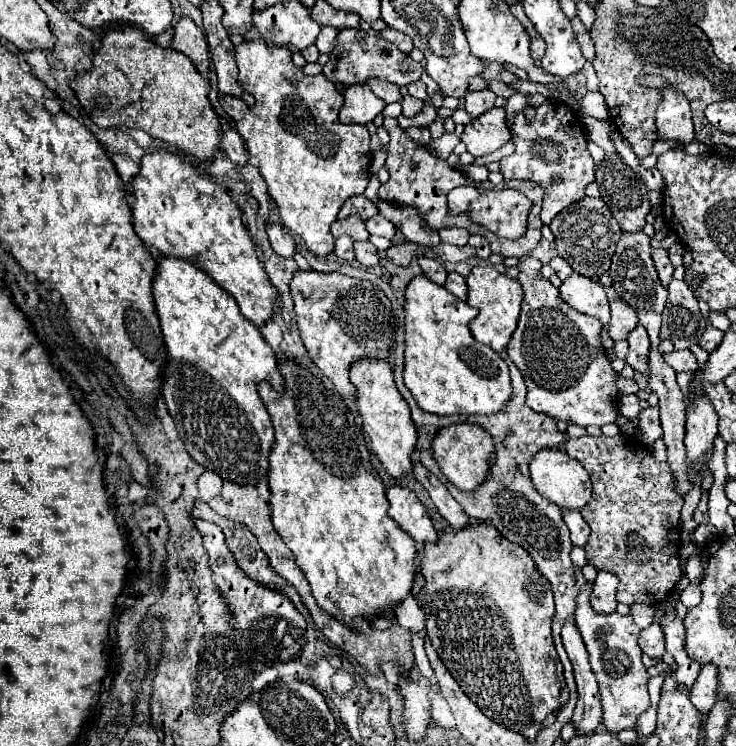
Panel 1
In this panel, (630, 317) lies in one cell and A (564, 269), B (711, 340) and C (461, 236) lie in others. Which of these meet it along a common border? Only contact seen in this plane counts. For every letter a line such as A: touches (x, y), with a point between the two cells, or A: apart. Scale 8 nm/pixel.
A: apart
B: apart
C: apart

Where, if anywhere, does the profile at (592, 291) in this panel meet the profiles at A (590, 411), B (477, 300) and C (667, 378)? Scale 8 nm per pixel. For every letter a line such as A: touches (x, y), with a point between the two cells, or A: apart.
A: touches (578, 310)
B: apart
C: apart

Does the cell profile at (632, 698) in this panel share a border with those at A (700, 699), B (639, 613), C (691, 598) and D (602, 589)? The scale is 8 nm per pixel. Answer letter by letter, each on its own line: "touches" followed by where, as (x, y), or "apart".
A: apart
B: touches (635, 622)
C: apart
D: touches (593, 608)

